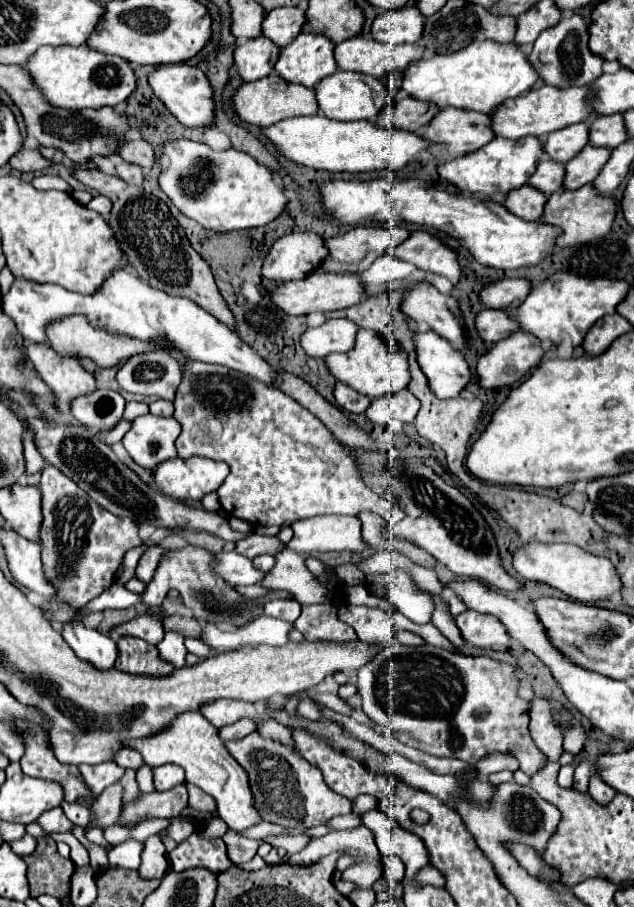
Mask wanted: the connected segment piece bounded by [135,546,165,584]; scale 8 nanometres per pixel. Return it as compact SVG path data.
M155 546L155 548L149 548L149 550L141 556L141 560L139 560L139 564L137 564L137 570L135 570L135 576L137 576L141 582L145 582L145 584L151 582L153 572L155 572L155 568L157 568L157 564L159 564L163 552L165 552L165 548Z

